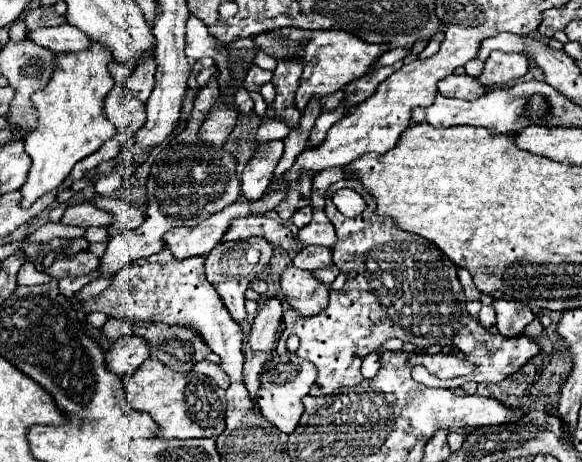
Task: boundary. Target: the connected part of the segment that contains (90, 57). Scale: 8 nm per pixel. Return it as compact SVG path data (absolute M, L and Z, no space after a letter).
M98 42L86 52L58 56L58 68L48 86L32 94L32 104L38 112L38 128L24 138L32 166L20 188L22 206L32 206L42 194L60 188L78 160L94 154L116 134L114 124L104 114L104 96L114 88L114 80L106 68L110 60L110 50Z

